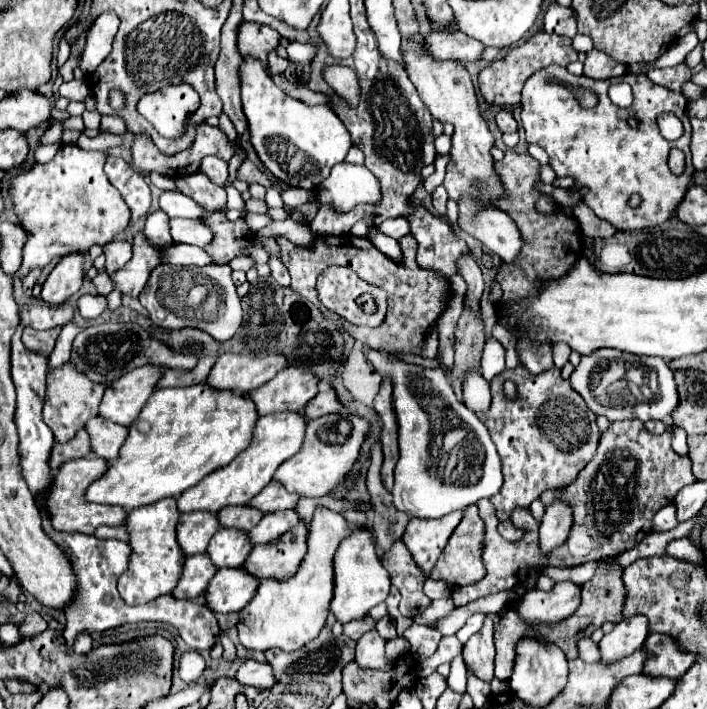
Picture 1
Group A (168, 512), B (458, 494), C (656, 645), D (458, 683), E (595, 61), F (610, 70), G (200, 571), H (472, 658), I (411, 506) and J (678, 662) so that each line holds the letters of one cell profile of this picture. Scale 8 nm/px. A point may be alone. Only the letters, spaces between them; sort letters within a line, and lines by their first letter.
A
B I
C J
D
E F
G
H

